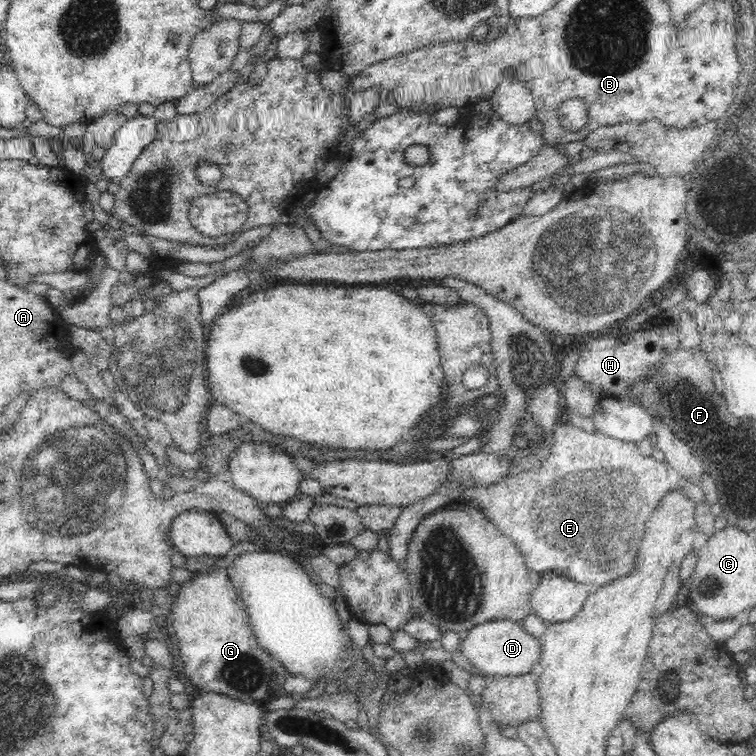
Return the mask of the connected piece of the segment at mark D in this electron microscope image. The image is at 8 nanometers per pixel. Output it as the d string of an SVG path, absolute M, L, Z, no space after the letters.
M496 620L478 623L463 633L458 649L484 676L522 676L530 674L532 666L540 660L541 646L542 641L530 636L520 622Z

